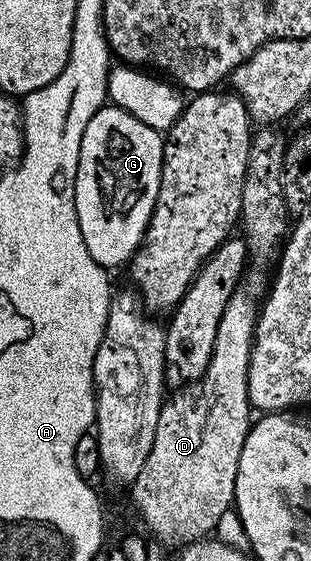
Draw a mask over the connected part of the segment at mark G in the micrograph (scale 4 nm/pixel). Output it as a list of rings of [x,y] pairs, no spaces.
[[[106,105],[98,109],[95,117],[91,117],[91,121],[87,121],[87,129],[83,129],[83,141],[79,145],[79,169],[75,177],[75,213],[79,217],[79,229],[83,229],[83,242],[87,245],[87,253],[91,253],[91,257],[95,257],[99,266],[106,269],[124,268],[137,252],[137,248],[141,246],[147,225],[151,221],[151,213],[155,209],[155,201],[159,197],[159,181],[163,173],[164,152],[165,140],[162,132],[154,129],[150,123],[139,121],[139,117],[127,113],[124,107]]]

